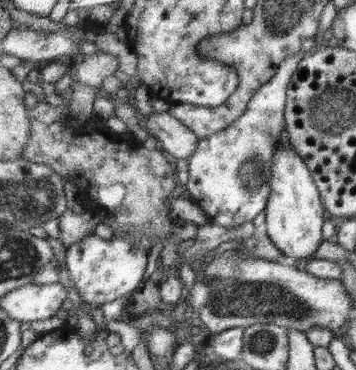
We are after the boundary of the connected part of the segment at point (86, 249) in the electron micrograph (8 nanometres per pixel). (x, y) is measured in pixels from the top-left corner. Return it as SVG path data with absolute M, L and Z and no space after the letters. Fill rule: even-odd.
M91 234L67 248L66 263L69 279L74 283L81 300L87 304L103 304L137 289L137 283L141 281L145 271L147 258L146 253L127 240L111 238L105 241Z

